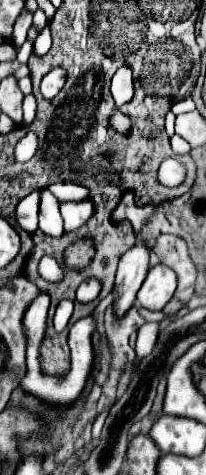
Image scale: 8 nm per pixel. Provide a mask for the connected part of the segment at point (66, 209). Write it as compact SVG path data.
M86 200L86 202L64 202L64 204L60 204L60 212L64 218L64 230L74 232L90 220L90 216L94 214L94 206L90 200Z

